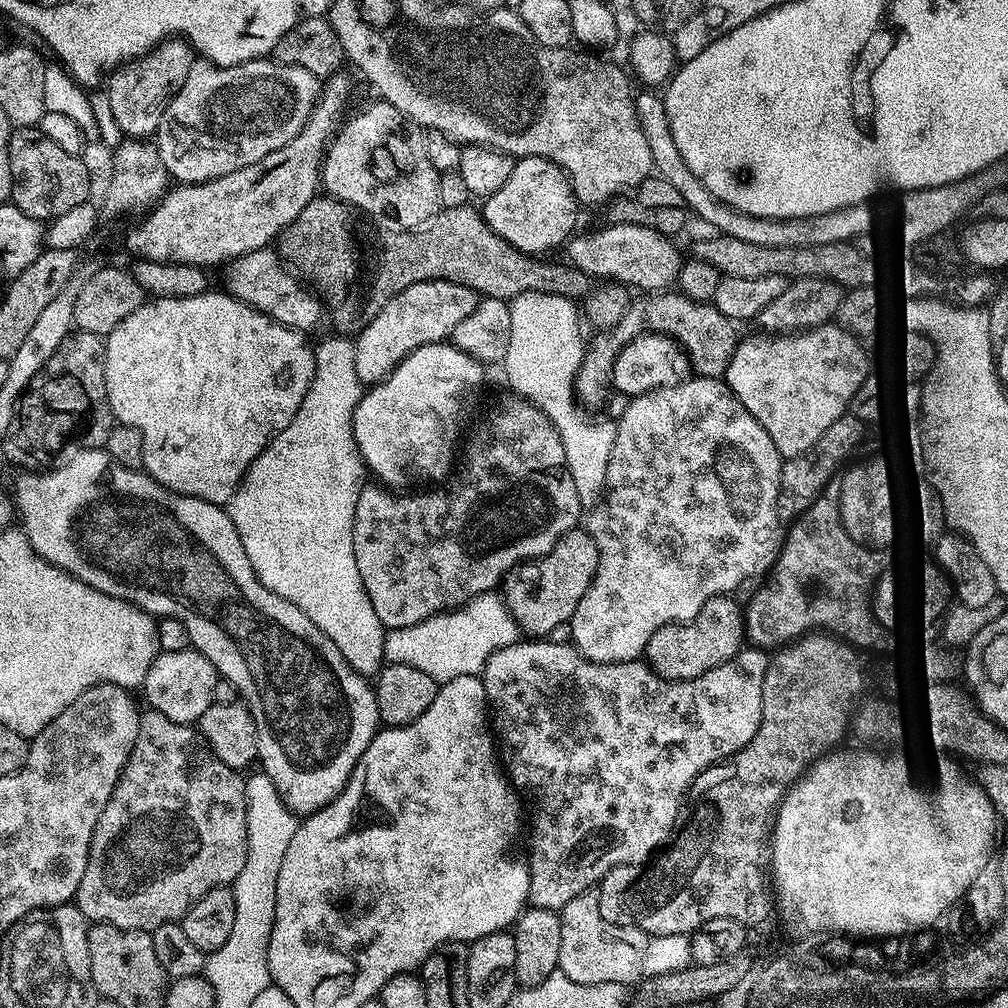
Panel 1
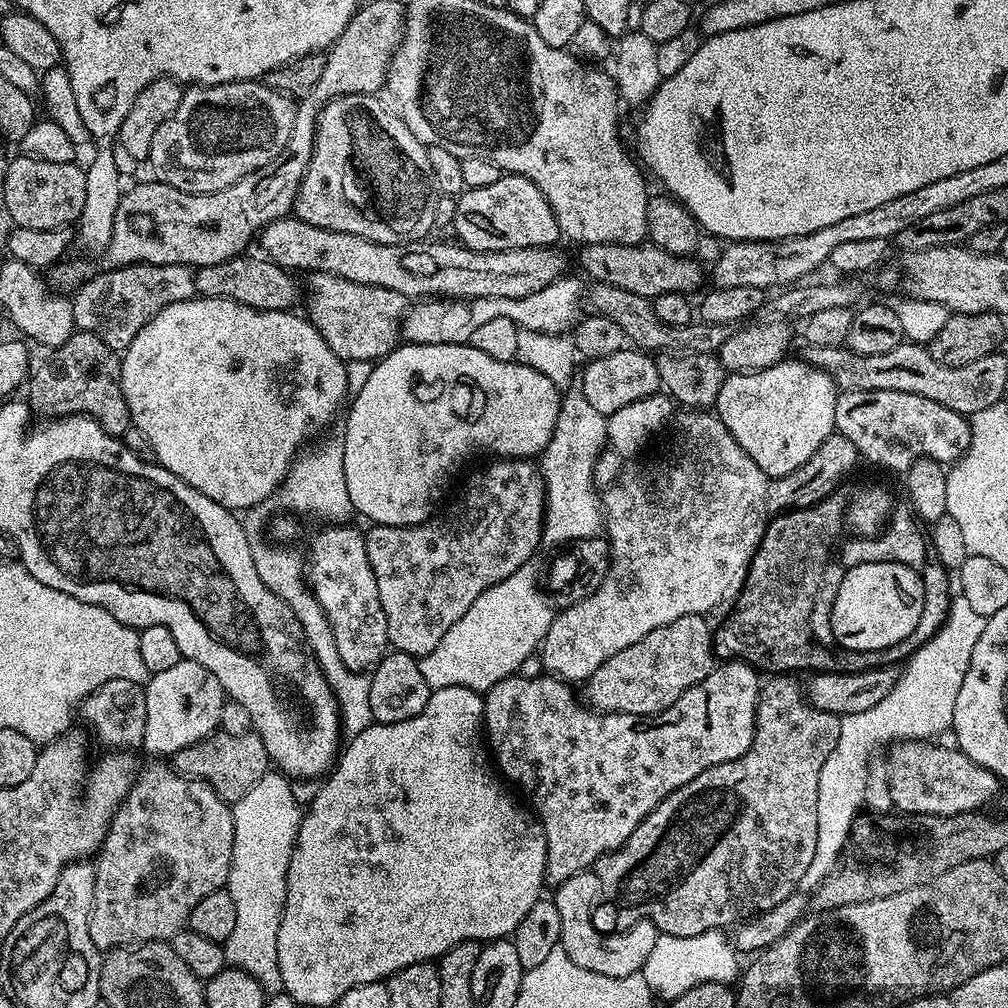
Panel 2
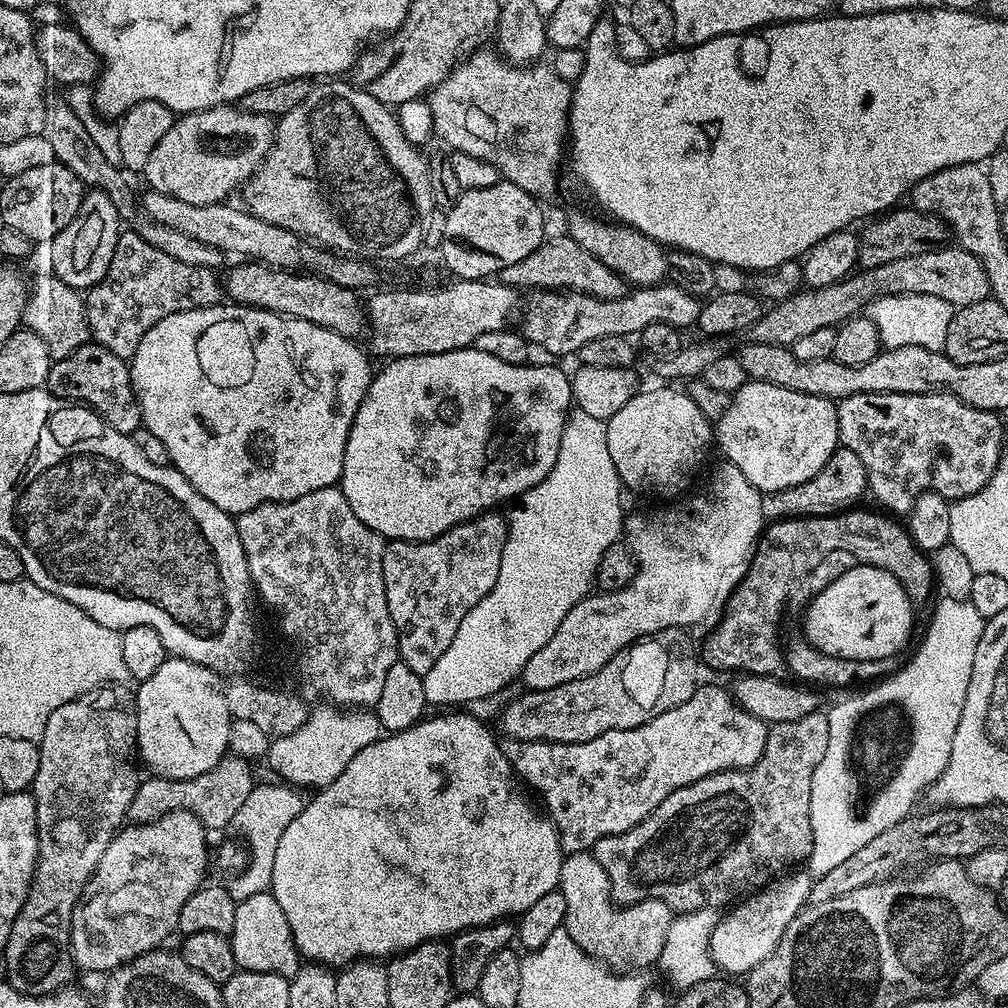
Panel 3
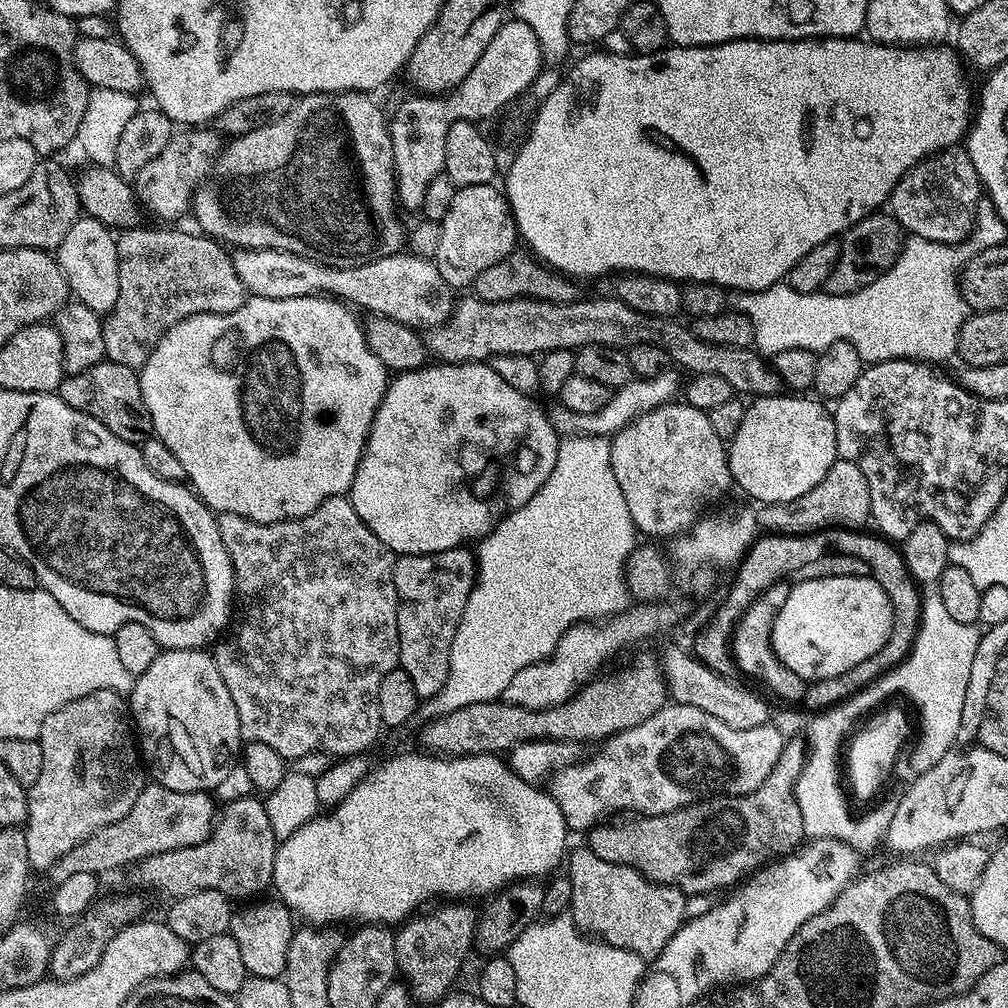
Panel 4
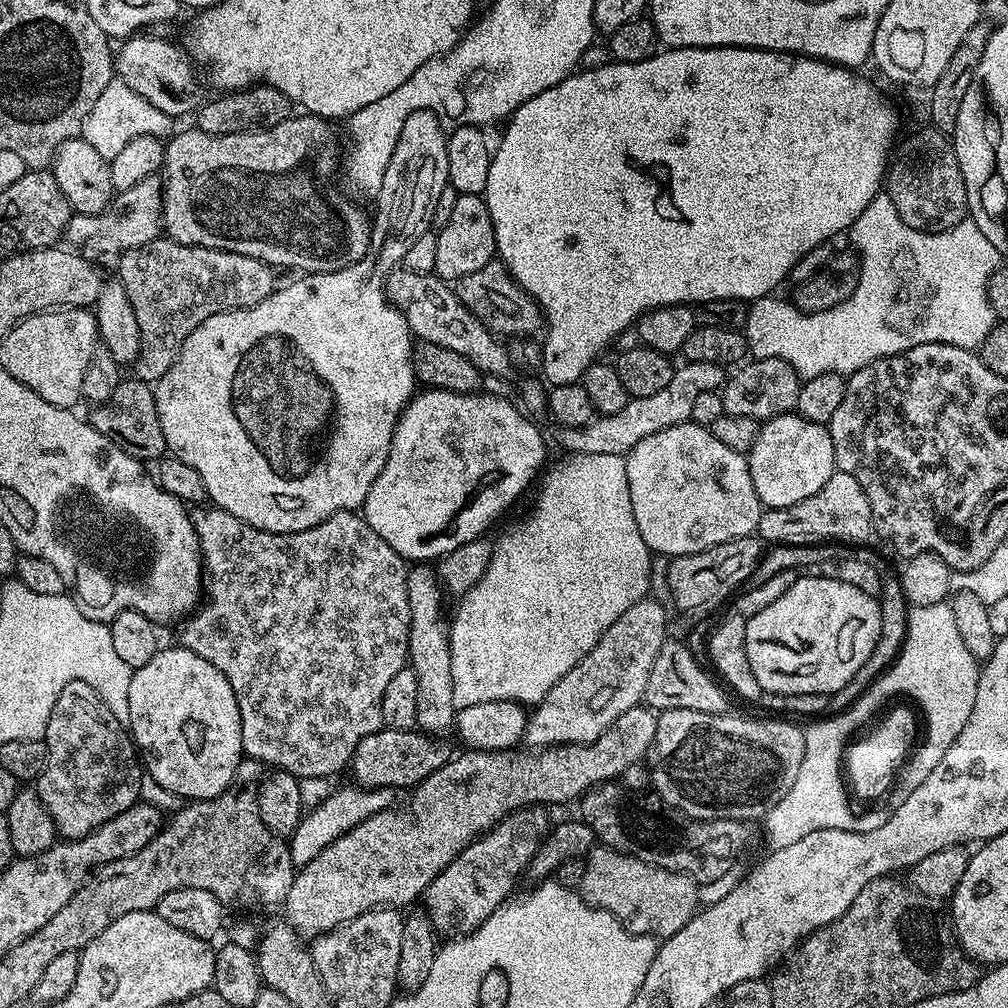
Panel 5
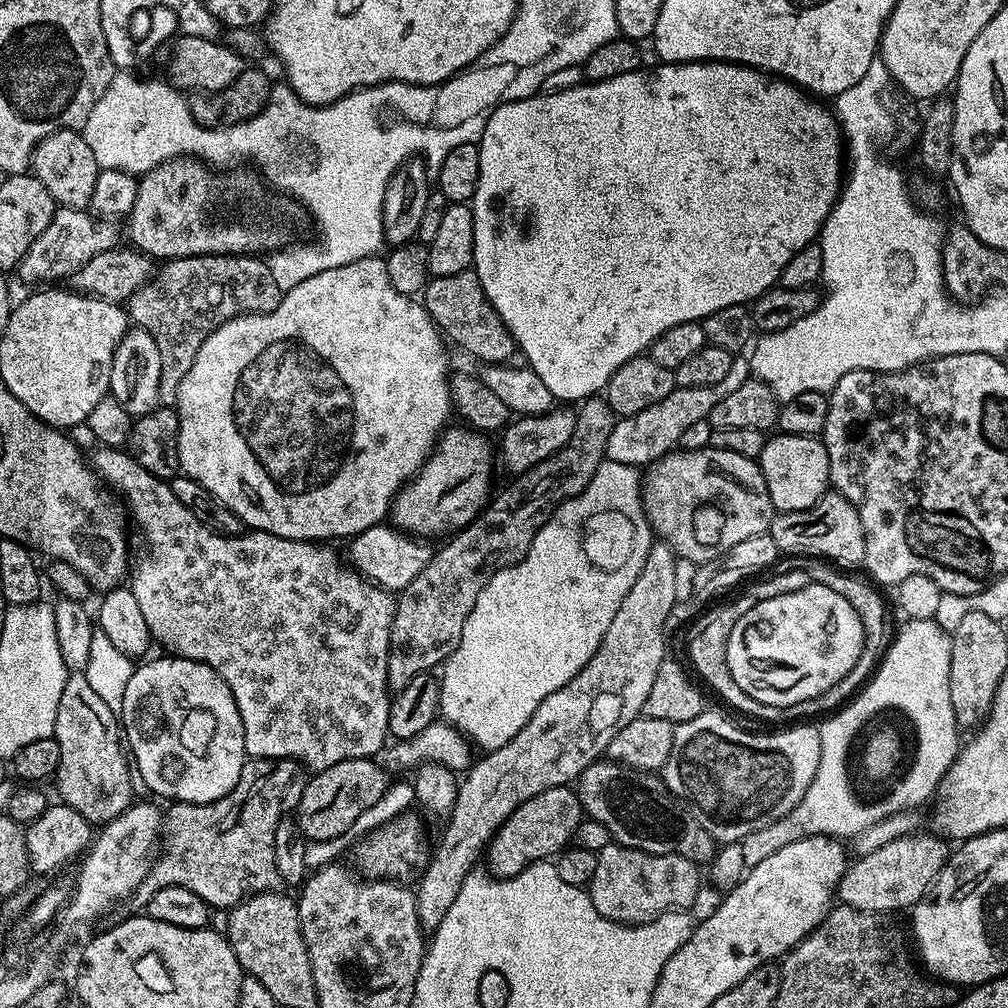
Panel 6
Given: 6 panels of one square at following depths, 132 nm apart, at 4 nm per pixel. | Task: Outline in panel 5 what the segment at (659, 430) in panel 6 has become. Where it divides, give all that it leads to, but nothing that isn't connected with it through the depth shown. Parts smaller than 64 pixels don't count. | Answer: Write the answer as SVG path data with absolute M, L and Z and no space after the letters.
M684 362L681 365L676 368L674 378L670 378L670 386L658 390L658 394L629 399L622 410L597 415L589 424L583 424L580 428L557 427L557 442L568 454L618 454L627 457L629 450L638 446L642 438L650 438L650 434L658 434L658 430L666 430L670 426L689 423L698 394L715 392L724 387L726 368L714 362Z

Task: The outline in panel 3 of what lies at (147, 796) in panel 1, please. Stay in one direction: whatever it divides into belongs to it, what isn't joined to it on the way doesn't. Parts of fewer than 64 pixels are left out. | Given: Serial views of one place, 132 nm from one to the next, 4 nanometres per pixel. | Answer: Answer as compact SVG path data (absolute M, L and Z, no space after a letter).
M165 812L148 824L129 823L121 827L110 846L106 846L106 854L102 854L102 862L98 862L72 915L72 963L79 971L81 968L84 972L111 974L115 968L121 968L134 958L157 951L163 945L160 943L171 932L177 931L182 906L186 906L190 896L205 883L208 864L210 868L207 835L204 823L189 812Z

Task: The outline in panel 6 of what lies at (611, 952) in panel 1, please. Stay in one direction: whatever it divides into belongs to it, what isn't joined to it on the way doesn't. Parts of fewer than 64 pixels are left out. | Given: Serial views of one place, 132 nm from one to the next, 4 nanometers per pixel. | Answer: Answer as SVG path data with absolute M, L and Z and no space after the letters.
M613 842L596 857L598 866L586 891L598 914L622 924L646 924L664 912L691 909L702 887L697 861L678 854L650 854Z

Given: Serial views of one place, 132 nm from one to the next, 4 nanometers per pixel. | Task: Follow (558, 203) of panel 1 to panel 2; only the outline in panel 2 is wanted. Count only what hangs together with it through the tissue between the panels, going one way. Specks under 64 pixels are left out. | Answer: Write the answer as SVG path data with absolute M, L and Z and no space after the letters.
M502 174L498 182L490 186L478 186L460 193L456 201L456 213L450 225L451 231L456 231L455 239L470 250L493 252L494 250L514 250L515 248L547 248L555 245L556 239L561 239L562 233L558 222L552 213L550 202L525 176Z

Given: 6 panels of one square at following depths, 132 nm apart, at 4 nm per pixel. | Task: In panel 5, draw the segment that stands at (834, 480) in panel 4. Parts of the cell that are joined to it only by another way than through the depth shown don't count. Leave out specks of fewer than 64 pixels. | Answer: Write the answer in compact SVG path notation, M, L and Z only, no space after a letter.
M835 471L830 478L826 478L826 486L818 490L818 494L810 494L810 498L802 498L802 502L794 502L794 506L781 508L764 508L760 514L760 521L756 527L761 541L765 545L777 544L819 544L841 540L844 544L868 544L876 536L876 527L872 521L870 498L866 498L866 490L858 486L858 478L842 471Z

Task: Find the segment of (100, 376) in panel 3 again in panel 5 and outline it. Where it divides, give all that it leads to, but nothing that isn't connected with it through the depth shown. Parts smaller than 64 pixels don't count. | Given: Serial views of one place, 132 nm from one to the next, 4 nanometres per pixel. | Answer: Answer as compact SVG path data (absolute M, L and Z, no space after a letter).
M135 378L121 379L118 390L106 401L105 404L95 405L91 409L90 423L98 434L110 438L118 450L126 450L141 462L156 462L165 455L166 445L162 434L162 422L158 422L158 406L153 385L147 380Z

